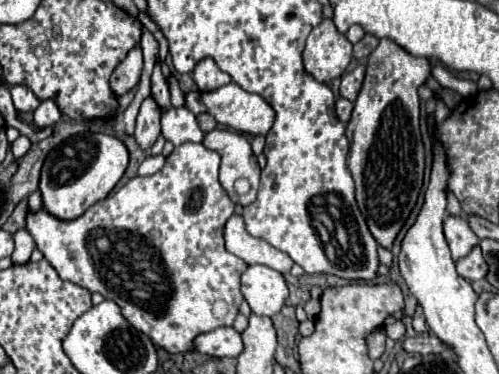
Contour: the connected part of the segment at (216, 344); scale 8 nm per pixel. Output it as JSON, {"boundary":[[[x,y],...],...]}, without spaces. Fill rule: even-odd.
{"boundary":[[[218,327],[216,331],[196,335],[194,349],[210,357],[238,357],[242,351],[242,339],[234,327]]]}

